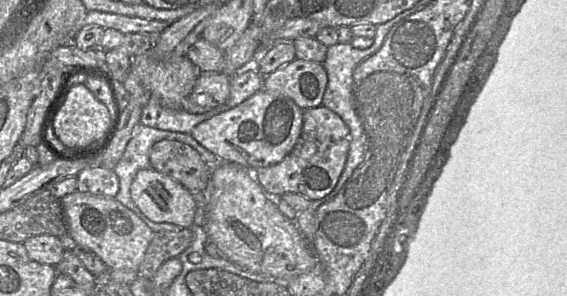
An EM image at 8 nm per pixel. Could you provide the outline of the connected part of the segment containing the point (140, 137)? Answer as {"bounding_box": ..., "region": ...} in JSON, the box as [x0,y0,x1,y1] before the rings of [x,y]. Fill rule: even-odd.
{"bounding_box":[114,123,222,228],"region":[[[138,123],[133,128],[133,134],[122,158],[114,168],[119,178],[119,190],[115,199],[134,212],[149,228],[150,224],[147,220],[151,223],[159,223],[148,219],[136,206],[131,198],[130,186],[139,170],[152,167],[150,164],[151,148],[153,144],[163,139],[177,140],[190,145],[212,168],[222,163],[222,160],[198,143],[189,133],[165,131]]]}

